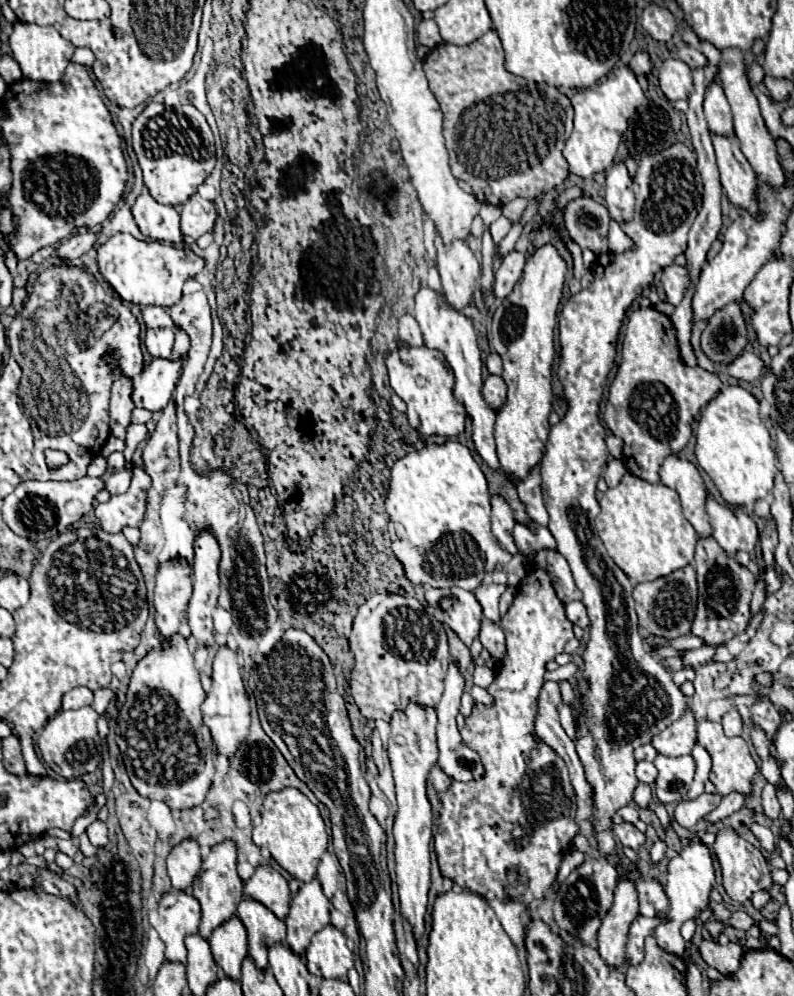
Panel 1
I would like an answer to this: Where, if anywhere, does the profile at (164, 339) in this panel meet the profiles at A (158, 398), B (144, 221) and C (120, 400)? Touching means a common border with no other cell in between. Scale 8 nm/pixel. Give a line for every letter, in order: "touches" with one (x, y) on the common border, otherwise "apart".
A: touches (162, 356)
B: apart
C: apart

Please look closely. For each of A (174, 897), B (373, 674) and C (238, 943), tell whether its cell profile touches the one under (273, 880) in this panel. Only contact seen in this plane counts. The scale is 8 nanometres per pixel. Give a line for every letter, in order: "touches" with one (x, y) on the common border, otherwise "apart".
A: apart
B: apart
C: apart

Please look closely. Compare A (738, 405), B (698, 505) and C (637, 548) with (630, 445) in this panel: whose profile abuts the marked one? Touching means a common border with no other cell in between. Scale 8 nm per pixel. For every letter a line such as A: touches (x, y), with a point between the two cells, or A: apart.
A: touches (709, 401)
B: touches (662, 462)
C: touches (642, 478)

